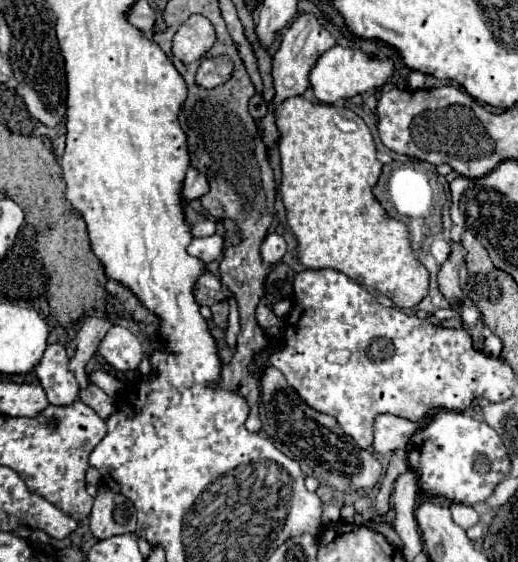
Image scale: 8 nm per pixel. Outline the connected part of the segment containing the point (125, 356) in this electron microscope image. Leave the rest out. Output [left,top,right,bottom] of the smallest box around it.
[99,326,145,370]

